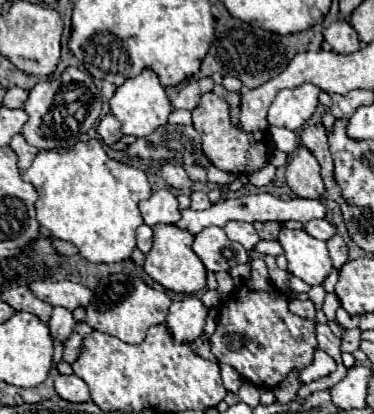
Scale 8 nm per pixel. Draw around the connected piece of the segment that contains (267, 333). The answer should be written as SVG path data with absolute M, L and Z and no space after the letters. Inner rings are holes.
M261 257L251 261L251 277L221 307L221 321L209 341L219 363L233 365L245 381L263 389L273 389L289 371L307 367L317 349L313 321L301 319L287 309L287 299L271 285Z

